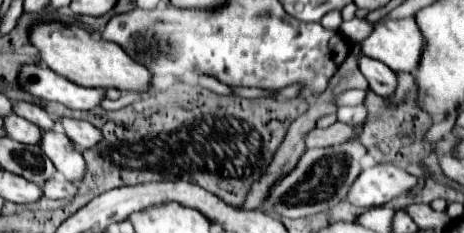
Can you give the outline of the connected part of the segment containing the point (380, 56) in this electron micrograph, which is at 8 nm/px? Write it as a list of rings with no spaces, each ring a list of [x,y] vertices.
[[[381,19],[363,41],[363,53],[389,65],[393,71],[411,73],[419,63],[421,51],[423,39],[413,19]]]

